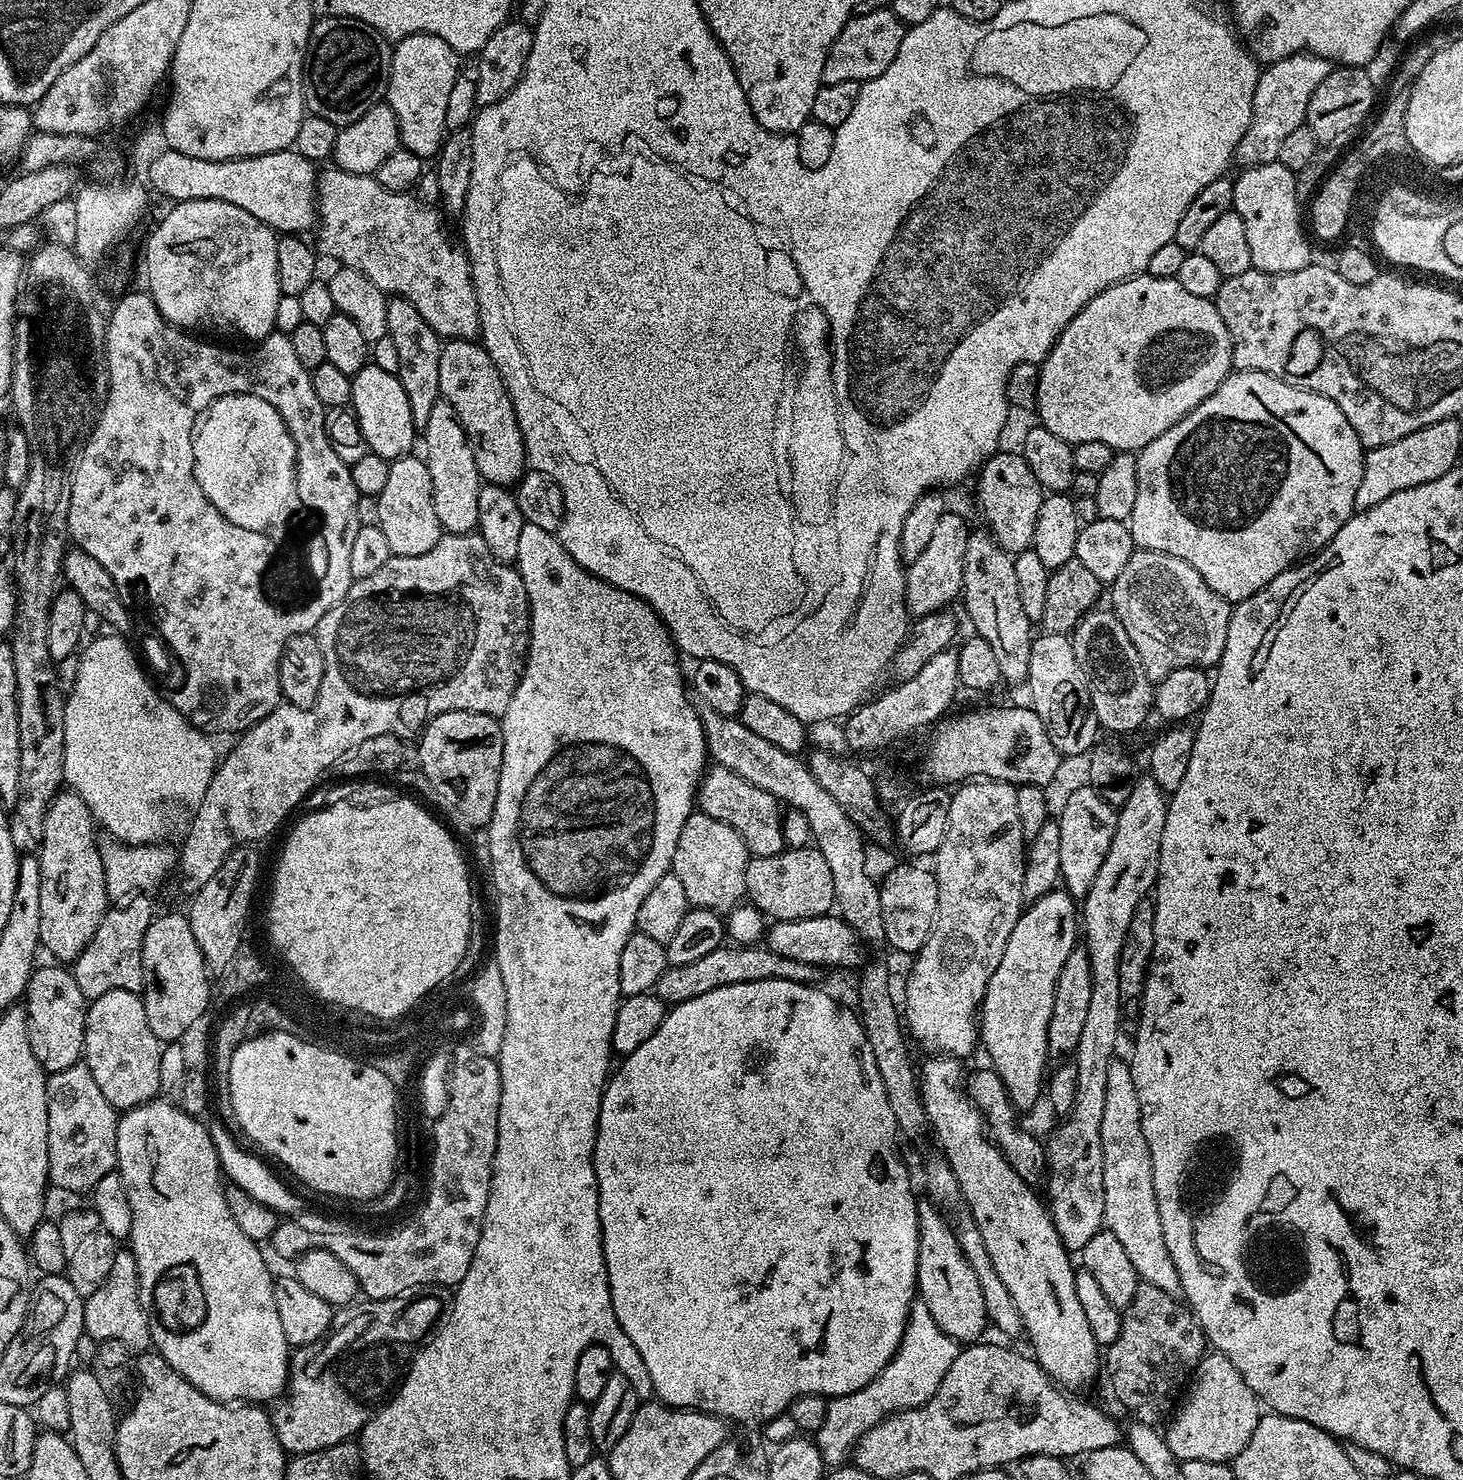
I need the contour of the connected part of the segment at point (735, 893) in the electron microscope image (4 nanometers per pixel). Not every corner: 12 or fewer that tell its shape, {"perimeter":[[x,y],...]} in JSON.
{"perimeter":[[696,810],[670,870],[691,907],[727,914],[745,899],[748,848]]}

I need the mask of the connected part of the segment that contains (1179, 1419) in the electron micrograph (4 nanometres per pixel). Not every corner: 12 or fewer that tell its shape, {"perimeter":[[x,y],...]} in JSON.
{"perimeter":[[1207,1353],[1165,1429],[1181,1462],[1230,1462],[1262,1404]]}

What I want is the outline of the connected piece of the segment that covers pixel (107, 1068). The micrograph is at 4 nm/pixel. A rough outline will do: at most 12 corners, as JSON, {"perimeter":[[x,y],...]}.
{"perimeter":[[143,995],[87,1009],[82,1060],[114,1109],[157,1099]]}

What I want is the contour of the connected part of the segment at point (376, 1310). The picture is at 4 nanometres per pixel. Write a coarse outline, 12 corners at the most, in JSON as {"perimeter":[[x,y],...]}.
{"perimeter":[[429,1284],[353,1302],[290,1356],[285,1453],[359,1434],[448,1315]]}

